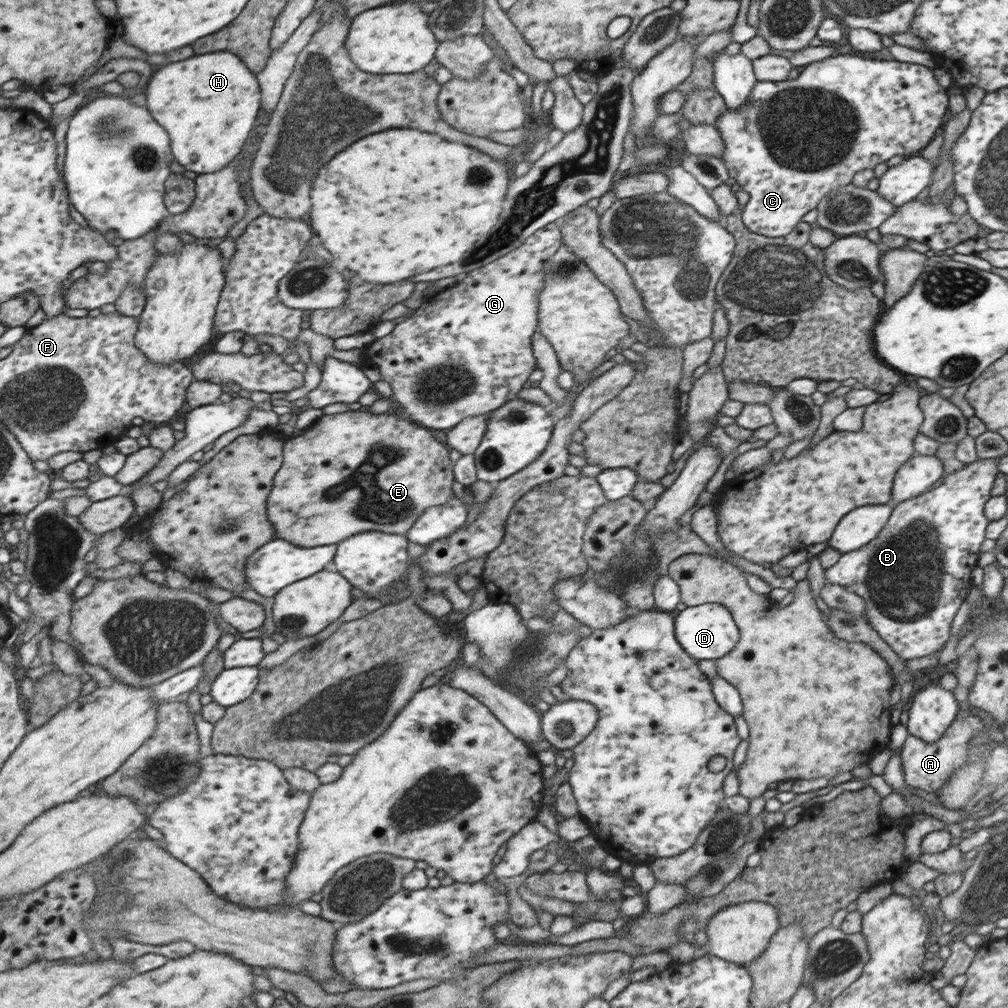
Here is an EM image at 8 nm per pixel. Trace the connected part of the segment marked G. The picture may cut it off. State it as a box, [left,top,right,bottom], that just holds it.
[361,222,562,430]

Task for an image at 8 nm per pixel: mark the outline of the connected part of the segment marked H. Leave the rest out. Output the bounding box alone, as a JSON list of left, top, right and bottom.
[147,52,262,176]

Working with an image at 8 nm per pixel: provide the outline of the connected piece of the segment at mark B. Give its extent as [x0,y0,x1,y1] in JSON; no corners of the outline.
[823,456,1002,660]

